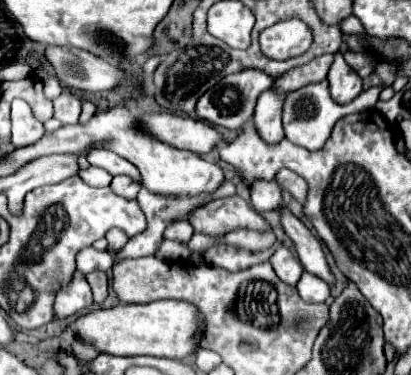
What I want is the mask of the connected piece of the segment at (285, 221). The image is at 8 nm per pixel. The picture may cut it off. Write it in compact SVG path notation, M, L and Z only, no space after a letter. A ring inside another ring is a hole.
M280 207L278 209L280 215L282 215L282 227L286 231L286 235L292 239L294 247L296 247L296 253L298 253L298 259L300 263L304 265L306 271L314 273L316 277L324 279L330 287L334 287L336 283L336 277L334 273L330 271L330 265L324 257L324 251L322 251L322 245L320 241L312 235L312 231L298 219L294 217L286 207Z

